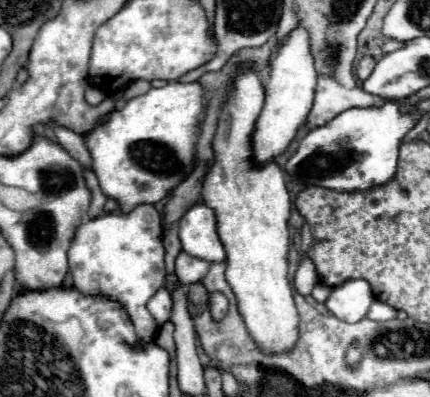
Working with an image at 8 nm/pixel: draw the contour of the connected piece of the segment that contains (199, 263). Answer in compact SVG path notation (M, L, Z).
M184 251L176 259L176 275L184 285L200 283L204 279L204 275L208 273L208 267L210 267L210 263L206 263L204 259L186 255Z

